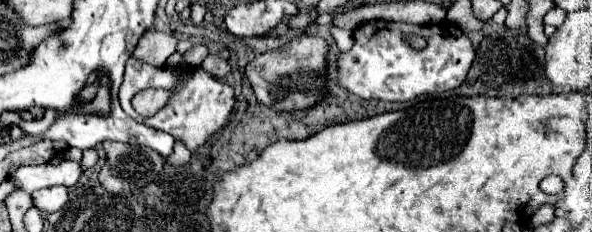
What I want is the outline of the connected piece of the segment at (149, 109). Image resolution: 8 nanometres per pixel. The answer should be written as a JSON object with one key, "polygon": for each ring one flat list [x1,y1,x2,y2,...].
{"polygon":[[148,88,148,90,142,90,142,92,138,92,138,94,134,96,132,106,134,106,134,110,136,110,140,116,146,118,146,116,154,116,154,114,168,102,168,98,170,98,170,92]]}

